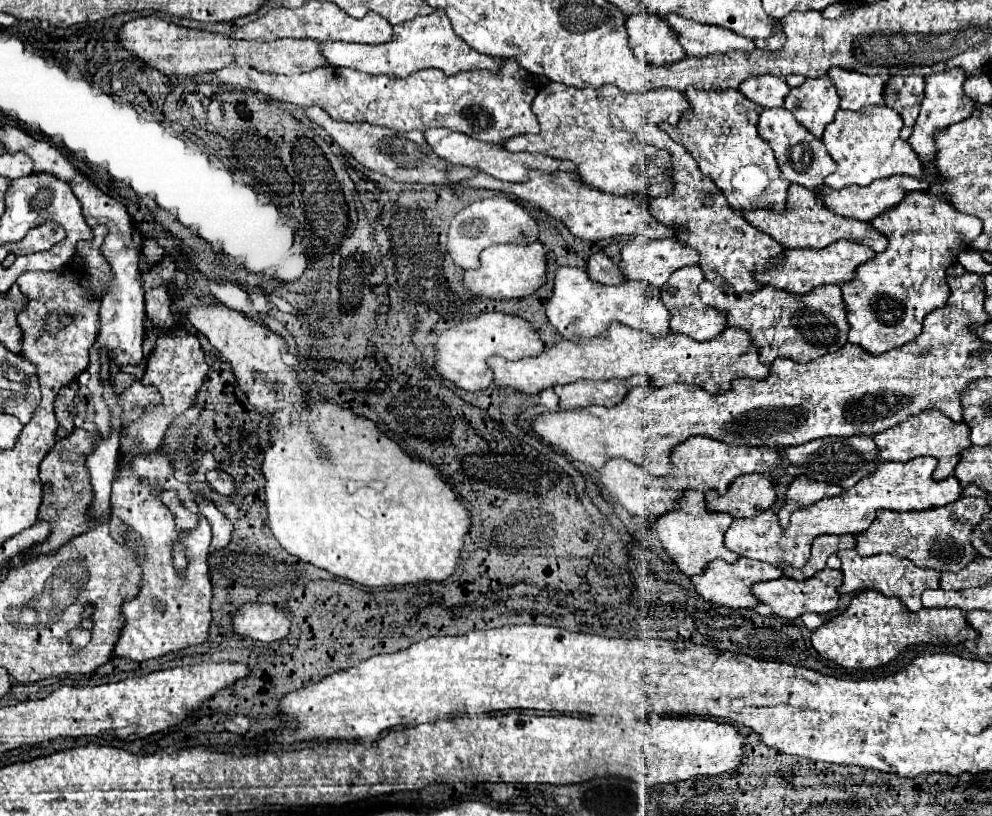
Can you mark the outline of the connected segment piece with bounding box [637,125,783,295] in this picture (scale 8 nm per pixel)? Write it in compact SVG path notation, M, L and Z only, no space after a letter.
M645 125L639 129L637 137L655 147L669 149L673 157L673 189L667 197L649 197L649 213L657 217L659 223L673 227L679 243L699 251L698 264L707 280L718 283L721 278L739 295L755 291L759 283L751 279L751 271L769 269L773 261L771 257L781 255L783 247L767 233L749 225L737 211L733 211L723 191L699 171L695 159L685 151L685 147L675 143L665 131L661 131L657 125Z

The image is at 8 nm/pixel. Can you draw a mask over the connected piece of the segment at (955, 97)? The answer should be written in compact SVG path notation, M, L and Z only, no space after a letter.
M957 67L953 71L945 71L945 73L925 77L925 99L921 103L921 111L919 111L917 123L913 127L913 135L909 137L909 143L911 143L911 147L915 149L915 153L919 155L921 161L929 163L935 155L935 143L933 143L935 131L945 129L953 123L959 123L973 113L975 103L973 103L973 99L969 99L965 95L963 83L965 83L965 71L961 71L961 67Z

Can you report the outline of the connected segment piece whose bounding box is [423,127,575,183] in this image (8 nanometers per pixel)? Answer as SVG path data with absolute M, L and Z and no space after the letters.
M427 129L425 133L425 141L429 141L429 147L443 159L447 159L453 165L467 165L467 167L477 167L479 171L485 171L487 175L499 179L499 181L513 181L513 183L521 183L527 179L527 171L529 169L541 169L547 173L555 173L555 171L573 171L575 165L567 163L567 161L557 161L549 155L541 155L541 153L511 153L505 151L501 145L493 145L493 143L483 143L477 139L471 139L469 135L463 133L453 133L449 129Z

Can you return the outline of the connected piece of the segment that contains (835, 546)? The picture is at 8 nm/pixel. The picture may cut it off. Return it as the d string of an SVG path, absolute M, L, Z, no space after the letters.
M819 535L813 541L811 547L811 557L809 561L801 568L801 573L805 579L813 577L817 571L821 571L827 563L827 559L841 551L841 549L851 549L855 547L855 537L853 535Z

